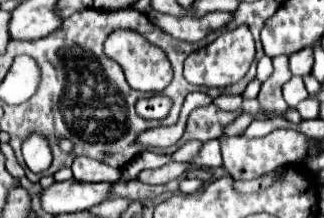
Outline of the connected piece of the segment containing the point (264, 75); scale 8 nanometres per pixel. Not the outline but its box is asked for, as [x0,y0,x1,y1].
[257,56,273,82]

